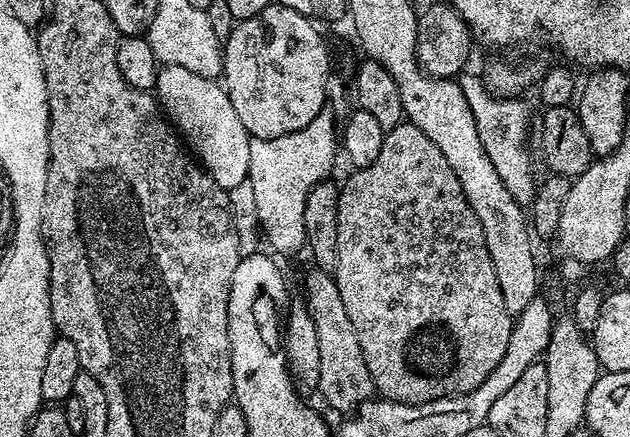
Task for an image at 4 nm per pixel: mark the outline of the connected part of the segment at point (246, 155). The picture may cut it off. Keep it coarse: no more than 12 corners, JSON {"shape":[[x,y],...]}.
{"shape":[[165,65],[154,96],[199,164],[230,190],[252,138],[219,80]]}

